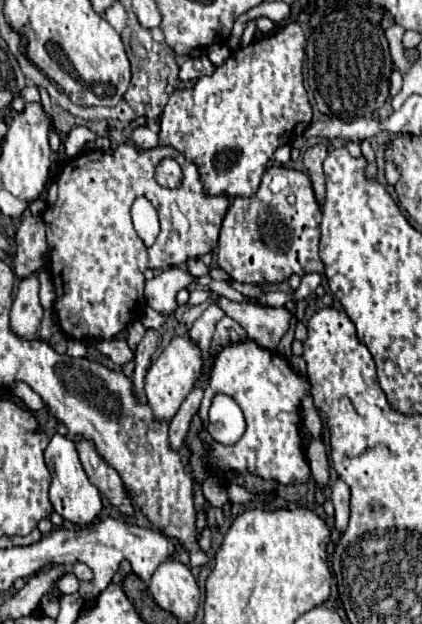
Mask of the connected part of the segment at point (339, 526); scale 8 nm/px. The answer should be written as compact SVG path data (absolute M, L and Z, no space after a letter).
M336 480L332 484L332 490L330 490L330 500L334 504L334 510L336 510L336 530L342 534L346 524L348 524L348 502L350 502L350 488L344 480Z

